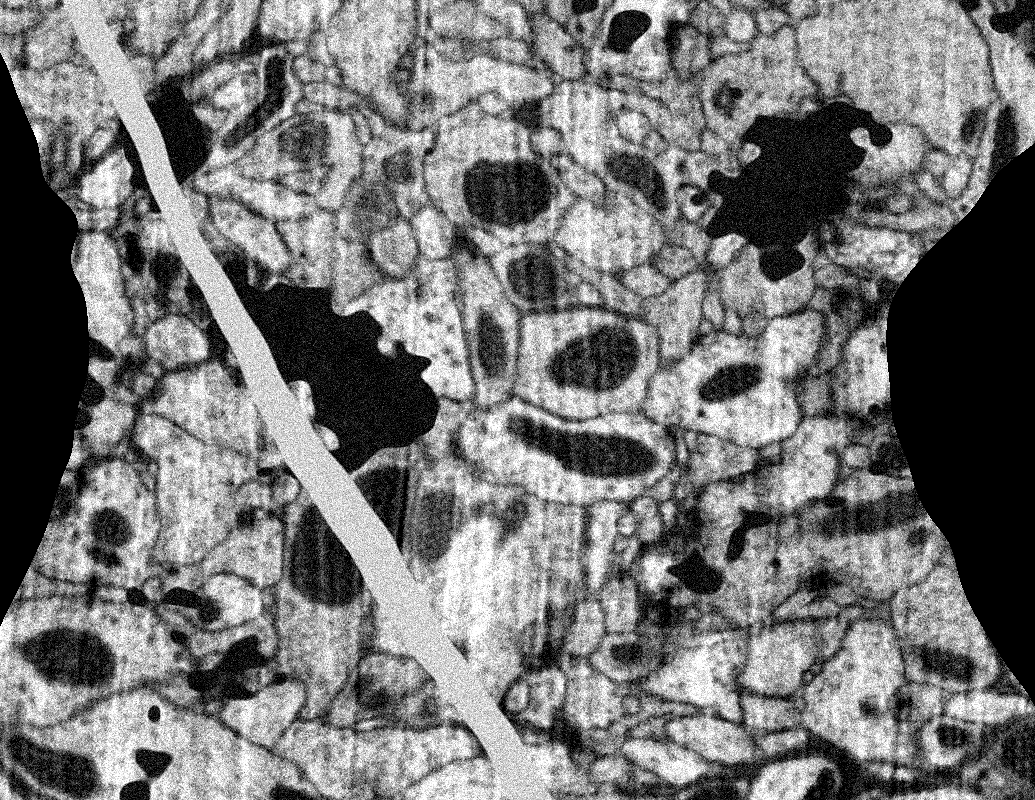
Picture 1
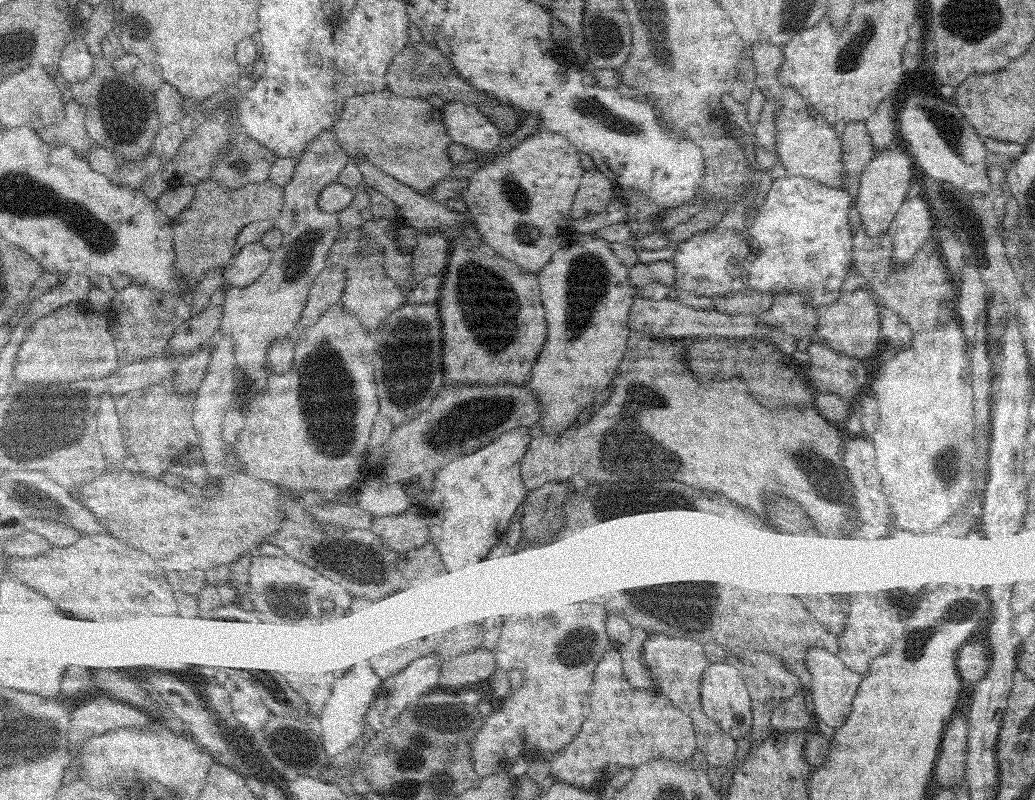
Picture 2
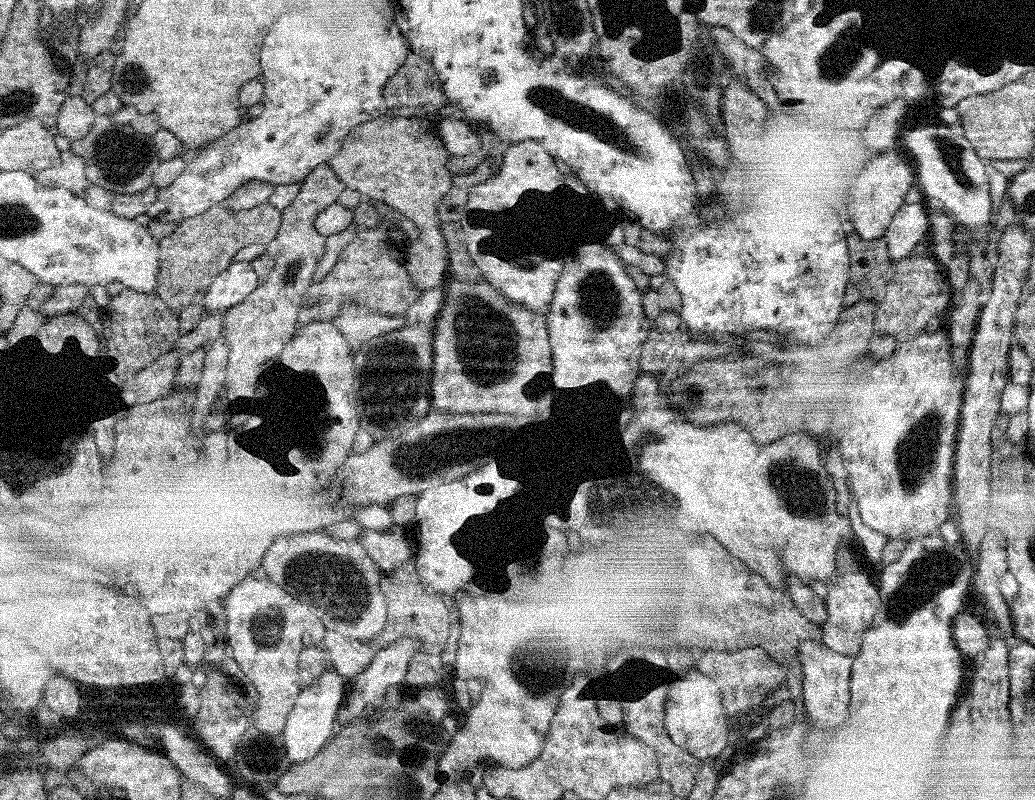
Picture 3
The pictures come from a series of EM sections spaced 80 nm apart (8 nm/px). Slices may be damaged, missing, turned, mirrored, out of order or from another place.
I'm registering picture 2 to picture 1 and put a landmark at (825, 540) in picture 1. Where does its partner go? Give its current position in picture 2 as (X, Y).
(686, 113)

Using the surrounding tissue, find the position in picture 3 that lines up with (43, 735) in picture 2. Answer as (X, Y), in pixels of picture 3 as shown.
(21, 756)

